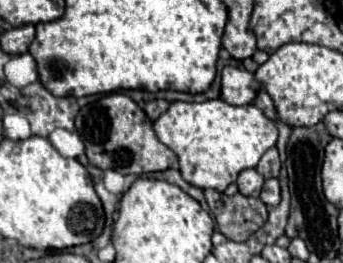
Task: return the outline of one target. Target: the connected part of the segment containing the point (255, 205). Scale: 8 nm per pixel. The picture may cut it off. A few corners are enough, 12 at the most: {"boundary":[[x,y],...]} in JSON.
{"boundary":[[207,189],[219,231],[245,241],[267,221],[261,199]]}

